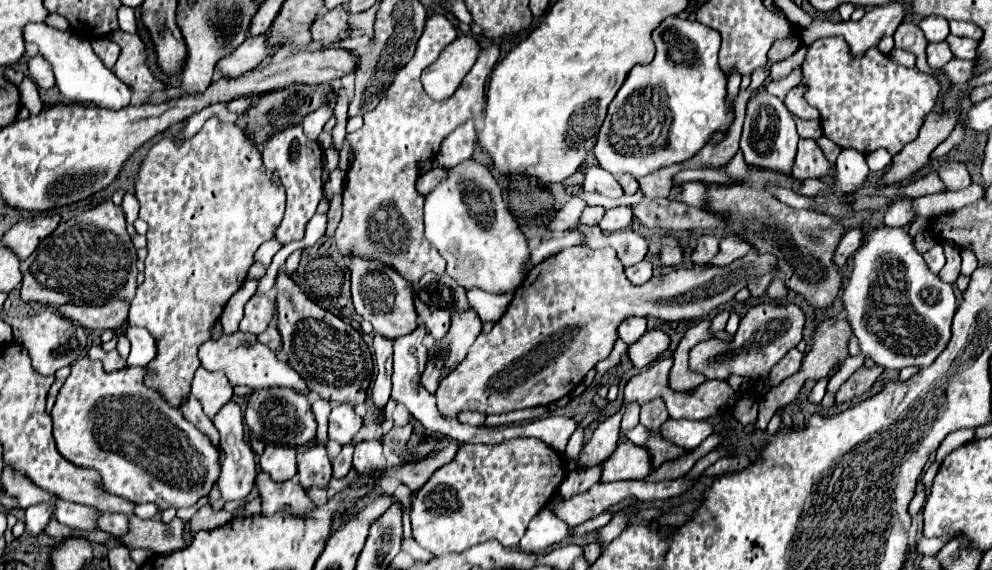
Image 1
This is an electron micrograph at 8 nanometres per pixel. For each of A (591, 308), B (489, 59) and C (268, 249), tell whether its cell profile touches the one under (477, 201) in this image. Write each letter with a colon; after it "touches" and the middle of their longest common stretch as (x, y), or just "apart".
A: touches (523, 281)
B: touches (427, 239)
C: apart

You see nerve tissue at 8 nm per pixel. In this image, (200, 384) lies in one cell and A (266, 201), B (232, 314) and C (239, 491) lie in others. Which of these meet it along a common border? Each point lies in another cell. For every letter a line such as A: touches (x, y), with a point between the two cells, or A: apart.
A: touches (192, 379)
B: apart
C: touches (220, 409)

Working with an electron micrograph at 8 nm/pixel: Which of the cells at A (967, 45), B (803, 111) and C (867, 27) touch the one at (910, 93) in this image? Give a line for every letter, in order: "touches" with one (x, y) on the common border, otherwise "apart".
A: apart
B: touches (807, 100)
C: touches (847, 45)

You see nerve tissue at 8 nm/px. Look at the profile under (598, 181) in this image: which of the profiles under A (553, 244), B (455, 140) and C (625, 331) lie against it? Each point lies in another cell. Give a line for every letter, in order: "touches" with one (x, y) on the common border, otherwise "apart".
A: apart
B: apart
C: apart

